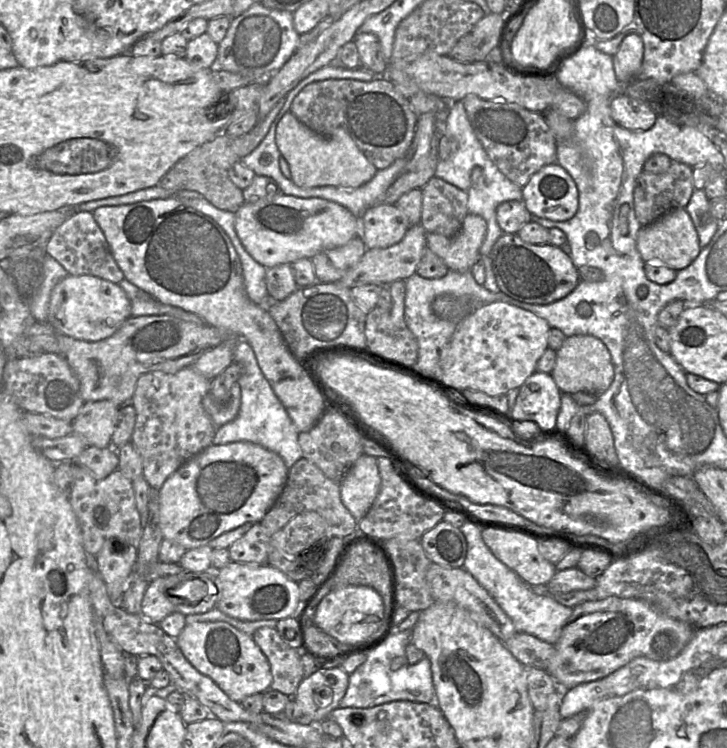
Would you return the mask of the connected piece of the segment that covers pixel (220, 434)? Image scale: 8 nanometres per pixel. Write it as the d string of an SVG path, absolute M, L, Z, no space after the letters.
M243 338L238 339L233 355L233 361L241 367L241 376L238 380L241 387L241 405L235 419L216 429L212 445L224 445L238 441L252 442L278 454L286 467L290 469L296 461L303 457L298 444L299 432L261 371L249 342Z

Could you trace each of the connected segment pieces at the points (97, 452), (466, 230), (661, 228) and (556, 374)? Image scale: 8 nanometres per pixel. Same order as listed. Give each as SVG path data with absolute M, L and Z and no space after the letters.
M112 445L107 448L88 446L75 459L75 463L84 467L97 479L103 479L118 470L118 456Z
M468 213L460 231L453 237L427 233L427 247L440 257L449 270L471 271L480 259L480 247L486 235L487 223L479 215Z
M685 208L674 209L653 223L641 226L636 249L645 263L661 264L676 271L688 267L701 251L698 233Z
M575 335L566 337L561 348L557 350L551 375L562 393L572 395L587 392L601 395L612 384L615 372L611 354L600 339L591 335Z

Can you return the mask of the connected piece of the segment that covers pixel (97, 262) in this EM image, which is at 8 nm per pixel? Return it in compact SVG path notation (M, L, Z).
M81 211L69 217L55 230L44 249L46 254L57 260L70 275L93 275L116 284L125 278L90 211Z

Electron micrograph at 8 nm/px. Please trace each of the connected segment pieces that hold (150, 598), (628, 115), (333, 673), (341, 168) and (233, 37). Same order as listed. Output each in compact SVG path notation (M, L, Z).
M158 577L148 584L142 600L141 615L152 623L159 624L166 616L174 612L166 591L164 577Z
M623 92L611 100L610 116L618 126L630 131L647 131L657 118L649 106Z
M339 665L320 669L304 678L294 694L303 716L291 720L300 724L319 724L330 712L338 708L349 682L347 674Z
M291 111L277 125L276 145L289 165L291 180L299 187L356 188L369 182L377 172L345 128L337 127L331 134L319 134L300 122Z
M255 3L237 17L231 17L230 26L223 40L218 43L217 57L210 69L235 72L245 76L250 83L266 83L268 78L291 58L298 48L300 35L293 26L293 13L274 10Z

